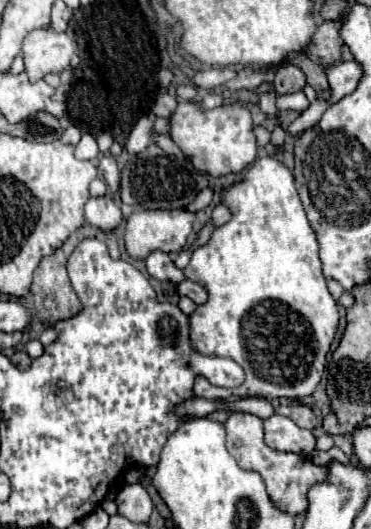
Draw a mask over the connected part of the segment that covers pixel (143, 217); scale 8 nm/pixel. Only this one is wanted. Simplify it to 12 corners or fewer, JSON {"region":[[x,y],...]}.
{"region":[[189,209],[139,211],[127,219],[133,259],[181,251],[193,231]]}

